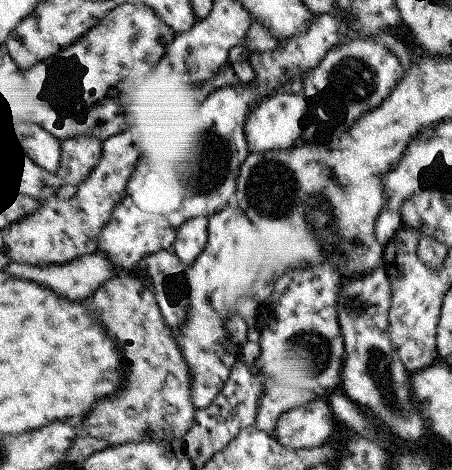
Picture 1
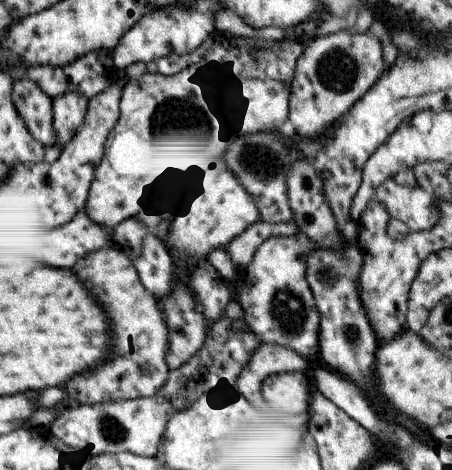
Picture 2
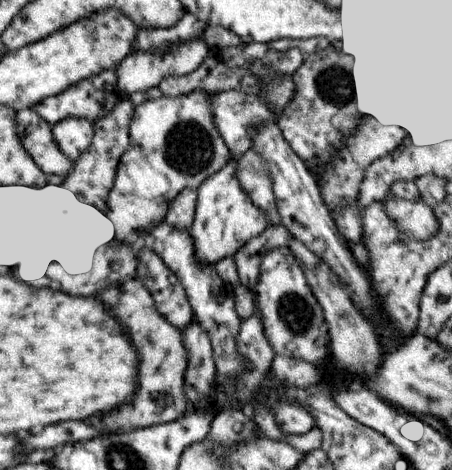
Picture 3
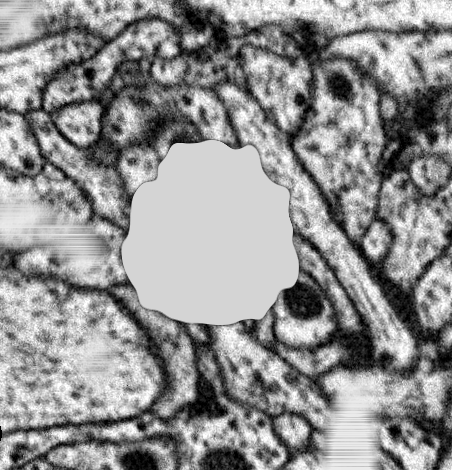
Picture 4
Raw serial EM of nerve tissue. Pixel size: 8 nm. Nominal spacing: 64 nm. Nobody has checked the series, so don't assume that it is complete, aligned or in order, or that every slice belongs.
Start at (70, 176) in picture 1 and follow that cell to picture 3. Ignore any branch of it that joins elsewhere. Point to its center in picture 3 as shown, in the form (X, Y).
(73, 136)

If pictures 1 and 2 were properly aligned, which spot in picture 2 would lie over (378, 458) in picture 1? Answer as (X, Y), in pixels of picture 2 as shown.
(350, 430)

